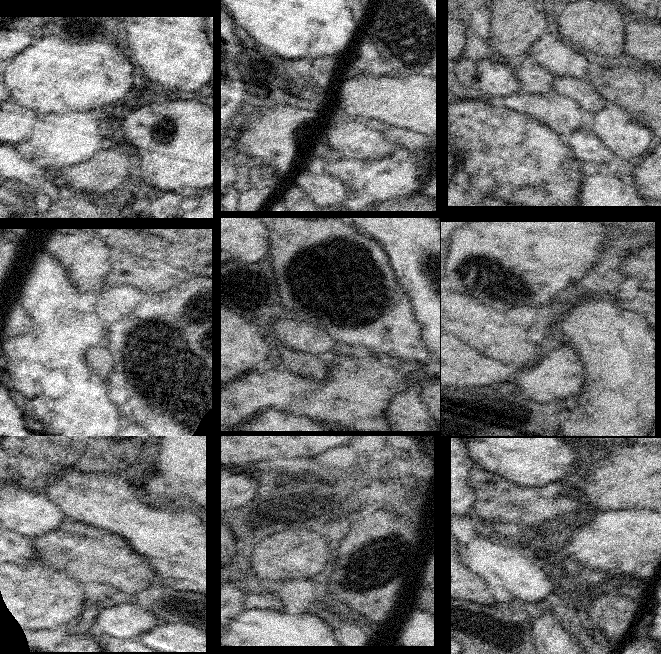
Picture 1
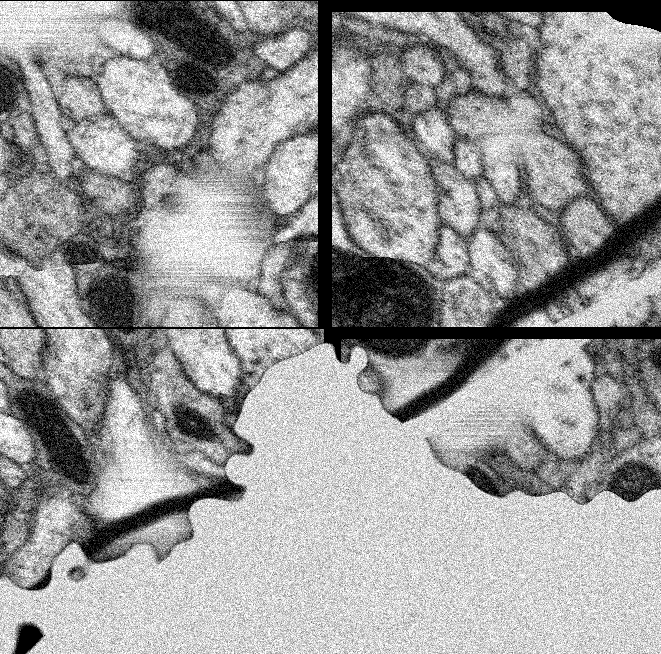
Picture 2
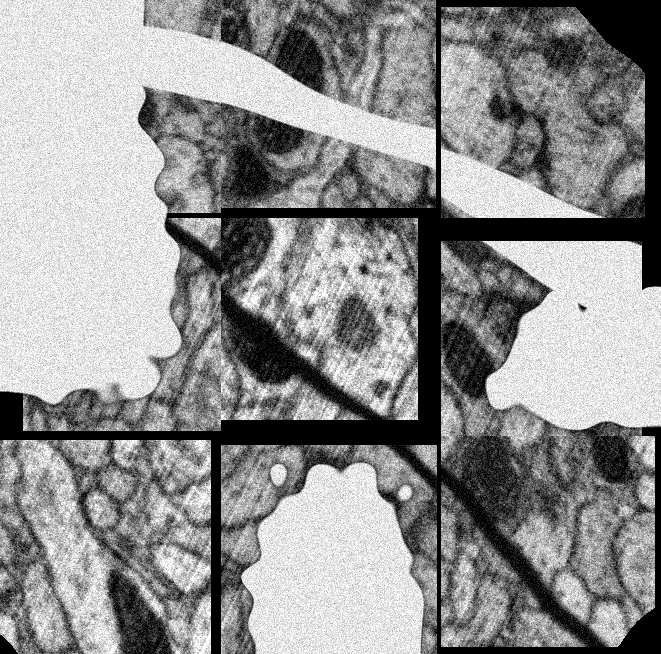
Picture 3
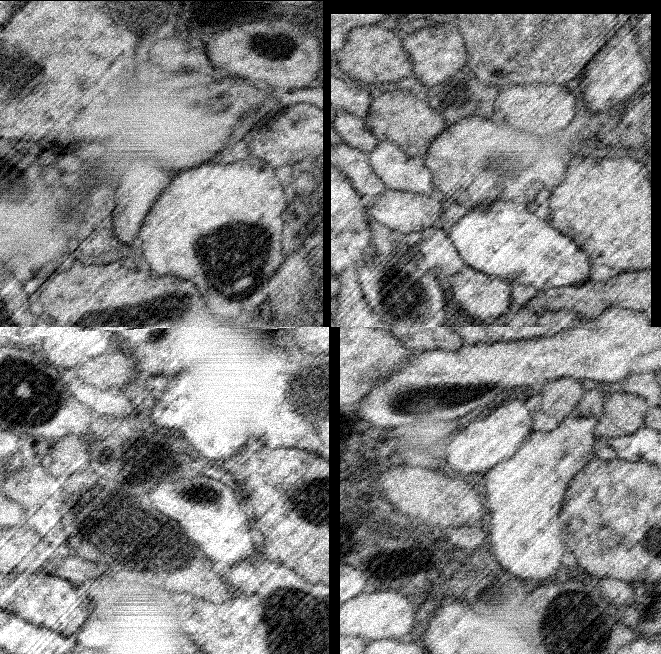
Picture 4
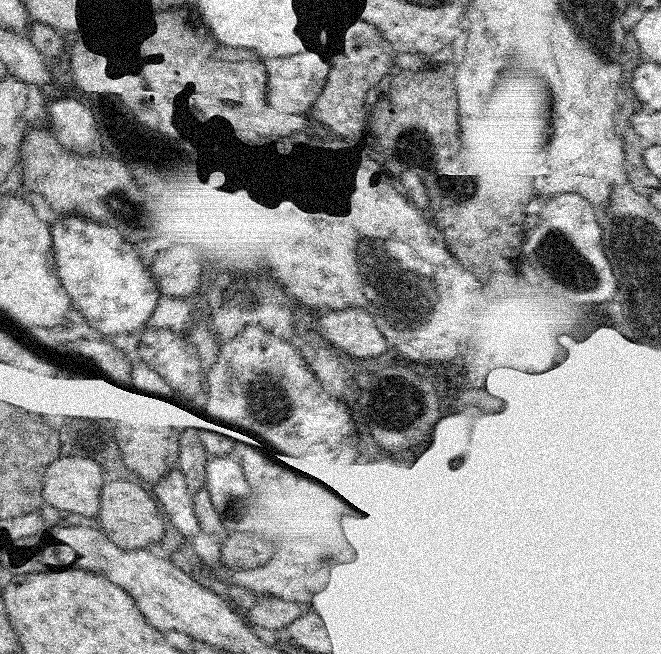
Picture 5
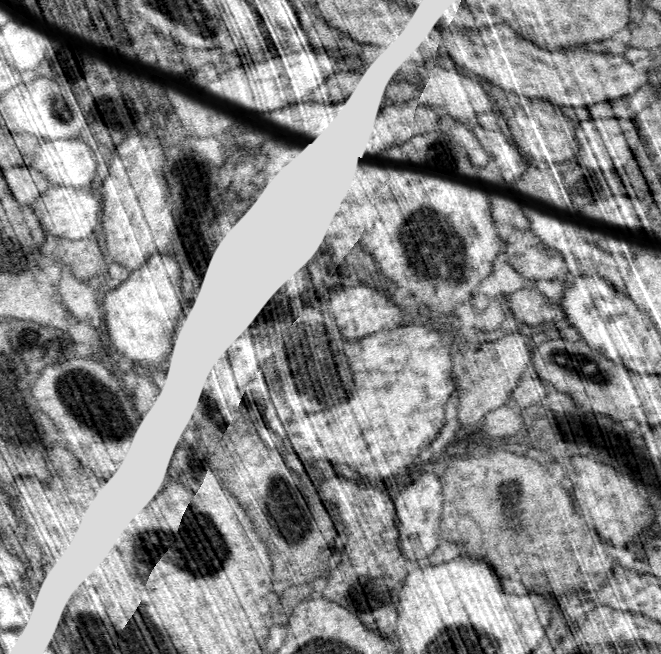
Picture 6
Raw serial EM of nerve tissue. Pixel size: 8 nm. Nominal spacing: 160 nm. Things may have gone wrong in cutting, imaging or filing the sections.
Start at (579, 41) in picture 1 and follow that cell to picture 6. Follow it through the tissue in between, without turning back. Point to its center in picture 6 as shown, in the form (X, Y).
(544, 133)

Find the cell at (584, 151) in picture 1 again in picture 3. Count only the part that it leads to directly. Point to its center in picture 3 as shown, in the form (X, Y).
(198, 322)

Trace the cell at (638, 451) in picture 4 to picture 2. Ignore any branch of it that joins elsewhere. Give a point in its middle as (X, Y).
(435, 132)

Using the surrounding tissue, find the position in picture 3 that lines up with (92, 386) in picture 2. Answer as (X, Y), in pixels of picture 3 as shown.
(551, 436)

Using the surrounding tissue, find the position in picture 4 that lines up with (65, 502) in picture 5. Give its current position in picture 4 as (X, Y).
(444, 31)

